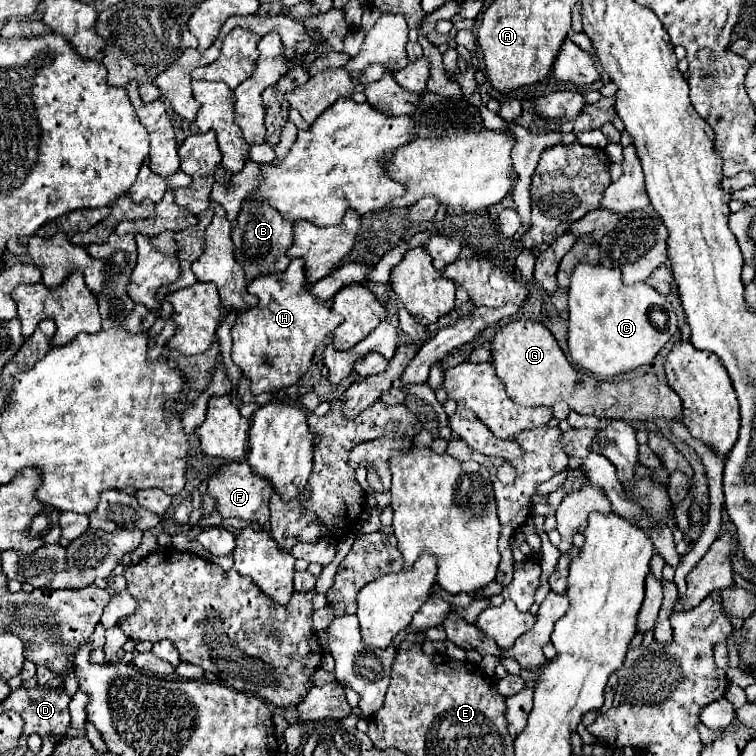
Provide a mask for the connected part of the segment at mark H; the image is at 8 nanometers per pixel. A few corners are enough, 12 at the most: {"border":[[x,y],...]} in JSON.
{"border":[[303,260],[261,274],[231,328],[253,394],[289,388],[343,322]]}

